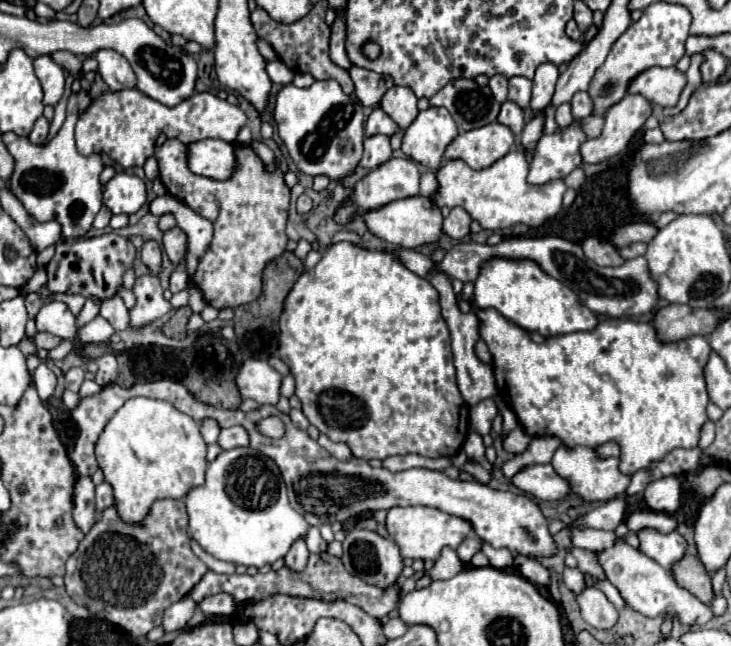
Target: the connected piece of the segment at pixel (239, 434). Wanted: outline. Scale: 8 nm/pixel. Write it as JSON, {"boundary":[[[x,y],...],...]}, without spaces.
{"boundary":[[[228,427],[228,429],[222,429],[220,431],[220,437],[218,437],[218,445],[228,451],[228,449],[234,449],[234,447],[246,447],[248,445],[248,433],[244,427]]]}

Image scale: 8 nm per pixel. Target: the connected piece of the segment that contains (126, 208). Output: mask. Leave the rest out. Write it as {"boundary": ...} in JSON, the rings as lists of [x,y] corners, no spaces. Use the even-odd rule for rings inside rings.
{"boundary":[[[116,173],[104,187],[104,205],[114,213],[136,213],[147,201],[144,181],[132,173]]]}

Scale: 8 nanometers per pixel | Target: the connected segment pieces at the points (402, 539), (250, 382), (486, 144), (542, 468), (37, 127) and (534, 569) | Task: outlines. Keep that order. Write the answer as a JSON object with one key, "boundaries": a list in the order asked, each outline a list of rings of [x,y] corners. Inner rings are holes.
{"boundaries":[[[[394,507],[386,515],[386,529],[388,535],[398,543],[404,557],[422,561],[438,559],[442,547],[456,549],[464,541],[464,537],[472,531],[468,521],[448,515],[434,507]]],[[[246,359],[236,375],[236,387],[242,397],[250,397],[258,403],[276,405],[280,393],[282,375],[272,369],[264,359]]],[[[490,123],[480,129],[460,133],[446,149],[446,159],[462,159],[472,169],[490,167],[502,159],[514,145],[514,135],[500,123]]],[[[528,465],[512,477],[512,483],[536,501],[556,501],[570,493],[570,485],[554,473],[552,465]]],[[[40,117],[36,123],[34,123],[34,129],[32,129],[32,133],[28,135],[28,139],[30,139],[30,143],[34,143],[34,145],[38,145],[38,143],[42,143],[44,139],[46,139],[46,135],[48,135],[48,121],[44,119],[44,117]]],[[[518,555],[518,557],[514,559],[514,565],[518,565],[520,573],[522,573],[528,581],[532,581],[532,583],[536,583],[536,585],[542,585],[542,587],[548,587],[548,585],[550,585],[548,569],[542,567],[534,557]]]]}

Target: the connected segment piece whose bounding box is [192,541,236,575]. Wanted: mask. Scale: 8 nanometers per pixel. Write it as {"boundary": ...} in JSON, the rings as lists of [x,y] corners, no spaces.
{"boundary":[[[192,541],[192,549],[194,549],[194,553],[208,565],[210,571],[214,571],[214,573],[224,573],[224,575],[234,573],[234,569],[236,569],[234,563],[226,563],[226,561],[218,561],[218,559],[214,559],[214,557],[208,555],[196,541]]]}

